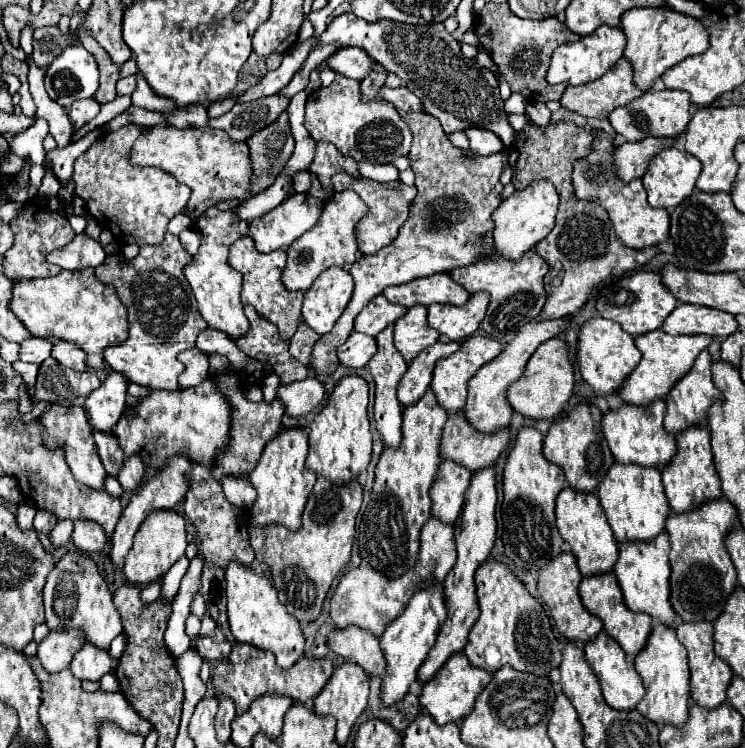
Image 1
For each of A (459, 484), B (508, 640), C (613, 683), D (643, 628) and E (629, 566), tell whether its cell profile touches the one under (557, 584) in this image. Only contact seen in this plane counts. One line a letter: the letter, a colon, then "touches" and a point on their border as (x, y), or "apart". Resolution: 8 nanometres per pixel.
A: apart
B: touches (548, 613)
C: touches (594, 637)
D: touches (586, 608)
E: apart

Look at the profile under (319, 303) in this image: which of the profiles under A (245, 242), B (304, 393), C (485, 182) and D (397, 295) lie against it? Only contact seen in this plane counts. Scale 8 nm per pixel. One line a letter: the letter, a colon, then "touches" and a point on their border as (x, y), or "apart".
A: touches (301, 306)
B: apart
C: touches (346, 305)
D: apart

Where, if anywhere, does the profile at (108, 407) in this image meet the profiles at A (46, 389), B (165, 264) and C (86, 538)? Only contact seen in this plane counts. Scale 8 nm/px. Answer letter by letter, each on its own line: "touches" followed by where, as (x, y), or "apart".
A: touches (90, 393)
B: touches (122, 374)
C: apart

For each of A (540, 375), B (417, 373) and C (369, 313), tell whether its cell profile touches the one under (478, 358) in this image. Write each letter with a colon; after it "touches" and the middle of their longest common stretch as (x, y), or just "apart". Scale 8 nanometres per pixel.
A: apart
B: touches (438, 360)
C: apart

